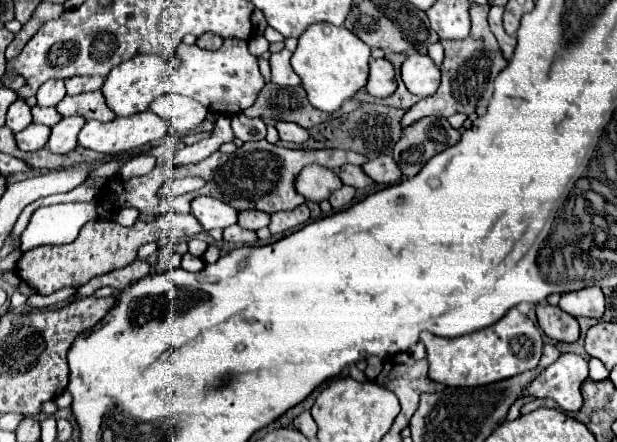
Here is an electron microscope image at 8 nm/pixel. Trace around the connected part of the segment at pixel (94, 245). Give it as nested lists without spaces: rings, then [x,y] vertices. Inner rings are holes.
[[[170,212],[152,222],[136,222],[132,228],[120,226],[118,222],[94,220],[88,222],[80,236],[66,246],[38,246],[22,254],[18,260],[18,276],[28,280],[40,294],[52,294],[66,286],[82,286],[94,276],[112,272],[116,268],[124,268],[136,260],[136,252],[140,246],[148,242],[158,242],[162,238],[192,238],[202,232],[200,222],[192,214],[176,214]]]

